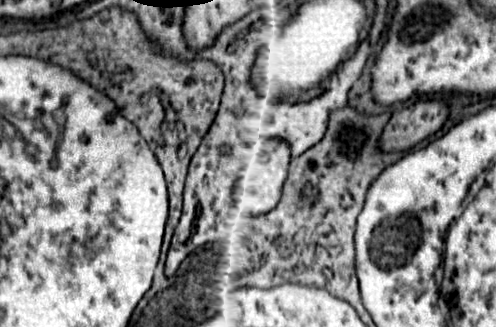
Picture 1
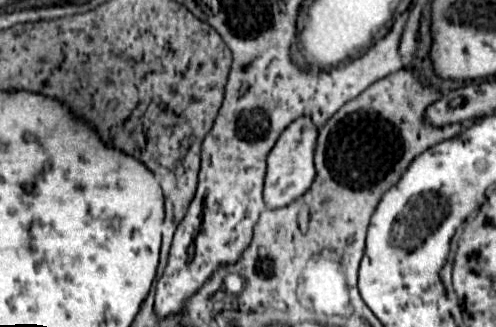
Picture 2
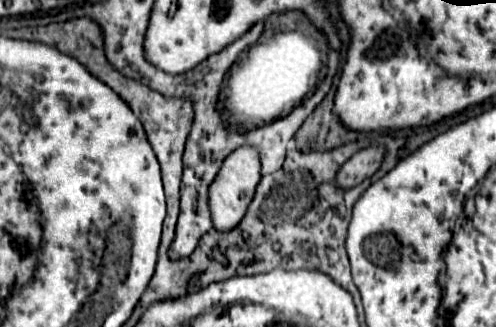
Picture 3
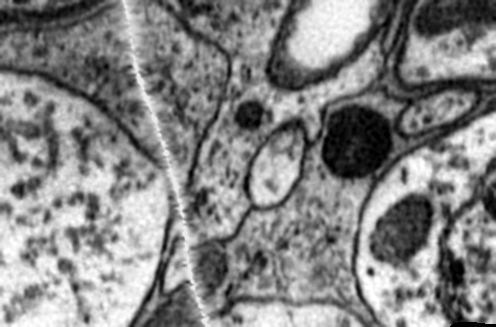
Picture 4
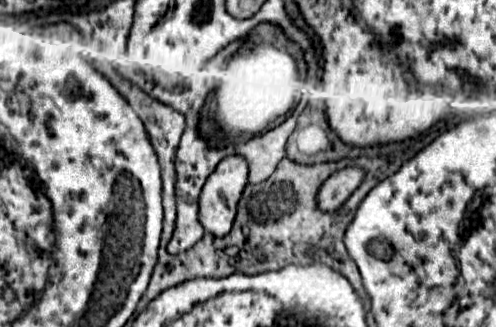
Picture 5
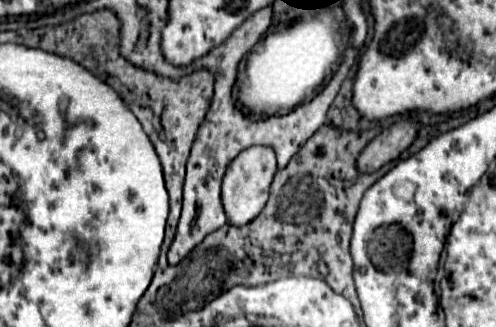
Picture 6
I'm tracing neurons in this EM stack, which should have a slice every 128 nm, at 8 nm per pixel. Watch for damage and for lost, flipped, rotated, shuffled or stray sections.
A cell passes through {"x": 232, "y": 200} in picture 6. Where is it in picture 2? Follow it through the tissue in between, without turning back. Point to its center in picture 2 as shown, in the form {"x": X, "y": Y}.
{"x": 290, "y": 168}

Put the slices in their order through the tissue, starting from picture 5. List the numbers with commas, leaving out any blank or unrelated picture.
5, 3, 6, 1, 4, 2

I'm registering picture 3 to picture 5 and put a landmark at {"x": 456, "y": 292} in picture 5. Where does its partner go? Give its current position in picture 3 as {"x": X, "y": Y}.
{"x": 452, "y": 291}

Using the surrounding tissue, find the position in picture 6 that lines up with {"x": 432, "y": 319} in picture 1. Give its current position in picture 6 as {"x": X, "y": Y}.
{"x": 432, "y": 323}

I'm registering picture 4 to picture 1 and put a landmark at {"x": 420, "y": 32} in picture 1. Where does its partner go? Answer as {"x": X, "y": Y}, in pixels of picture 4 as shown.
{"x": 419, "y": 31}

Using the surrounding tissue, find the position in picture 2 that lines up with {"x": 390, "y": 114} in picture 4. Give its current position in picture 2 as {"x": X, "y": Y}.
{"x": 391, "y": 119}

